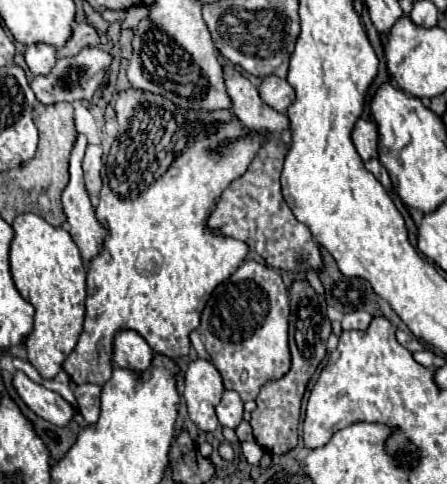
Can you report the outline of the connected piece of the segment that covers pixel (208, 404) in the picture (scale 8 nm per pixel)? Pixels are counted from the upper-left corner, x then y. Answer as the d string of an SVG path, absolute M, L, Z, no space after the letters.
M196 358L190 362L184 374L184 400L188 406L188 416L200 430L212 432L218 426L214 408L218 406L222 392L222 378L210 360Z

